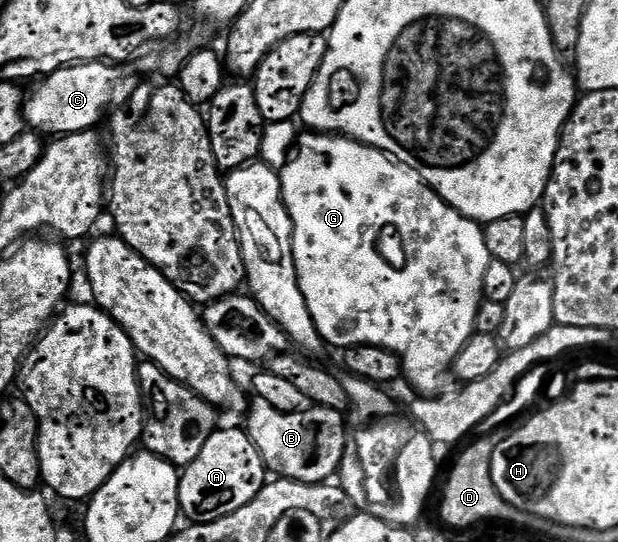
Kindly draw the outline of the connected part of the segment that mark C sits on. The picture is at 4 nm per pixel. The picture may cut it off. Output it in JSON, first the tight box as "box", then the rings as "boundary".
{"box":[24,60,117,138],"boundary":[[[86,60],[83,64],[68,64],[44,77],[38,83],[41,85],[24,97],[26,125],[41,134],[50,132],[53,138],[96,129],[117,88],[117,72],[113,68],[116,67],[112,63],[103,60]]]}

